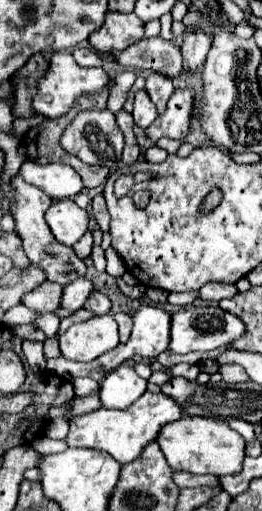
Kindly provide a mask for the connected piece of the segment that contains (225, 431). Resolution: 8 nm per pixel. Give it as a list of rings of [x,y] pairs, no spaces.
[[[184,416],[172,424],[166,424],[160,430],[156,440],[174,470],[186,470],[192,474],[236,474],[242,470],[242,462],[246,458],[246,442],[244,438],[232,430],[226,422],[216,422],[200,416]]]

